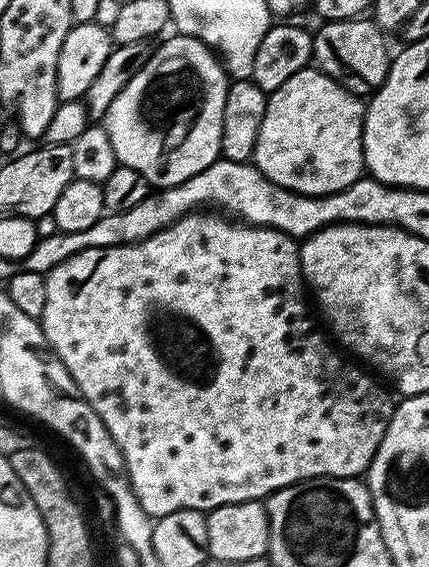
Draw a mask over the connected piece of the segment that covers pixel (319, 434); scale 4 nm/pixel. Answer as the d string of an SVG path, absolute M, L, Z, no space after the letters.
M191 211L148 239L131 245L85 249L45 274L48 303L44 303L40 324L46 341L64 363L68 375L72 375L92 411L96 411L104 427L108 427L116 447L120 447L132 491L150 517L157 519L172 515L172 511L209 511L228 503L262 501L278 489L311 481L314 477L358 477L365 474L372 463L393 415L395 402L390 401L389 395L369 377L371 374L365 368L349 365L345 361L347 358L333 344L330 346L314 326L306 306L308 293L302 280L299 248L299 242L287 233L235 223L214 211Z

